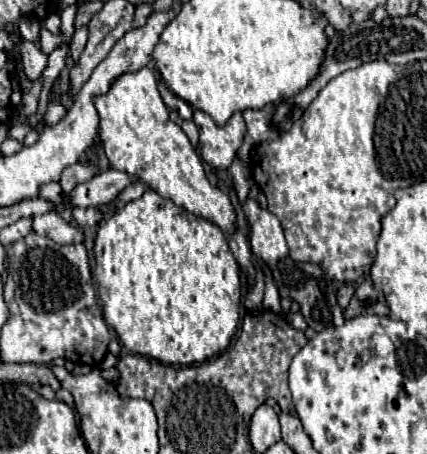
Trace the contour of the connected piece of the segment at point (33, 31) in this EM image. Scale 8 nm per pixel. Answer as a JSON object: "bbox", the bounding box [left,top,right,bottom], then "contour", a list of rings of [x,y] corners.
{"bbox":[18,16,40,42],"contour":[[[22,16],[20,22],[18,22],[18,32],[24,40],[30,40],[34,42],[40,34],[40,26],[38,26],[38,20],[36,18],[30,18],[30,16]]]}

